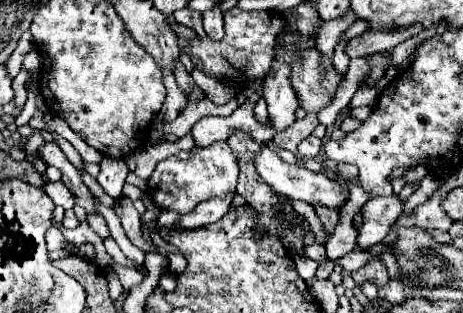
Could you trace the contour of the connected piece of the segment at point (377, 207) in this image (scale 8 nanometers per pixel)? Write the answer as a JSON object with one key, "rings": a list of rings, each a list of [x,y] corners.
{"rings":[[[397,195],[373,197],[371,201],[367,201],[361,207],[363,225],[359,229],[353,251],[367,253],[369,247],[373,247],[375,243],[381,243],[385,239],[387,231],[391,229],[391,225],[395,223],[395,219],[401,215],[401,211],[403,211],[401,205],[403,203]]]}

